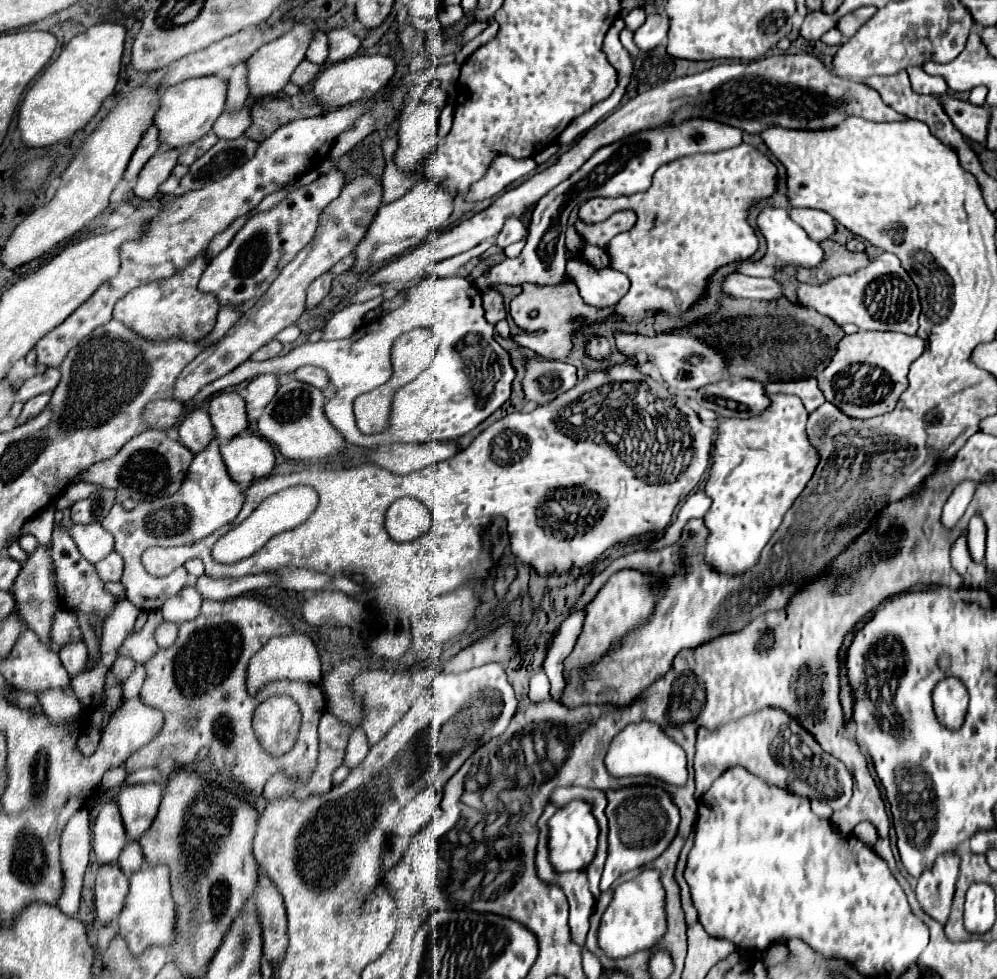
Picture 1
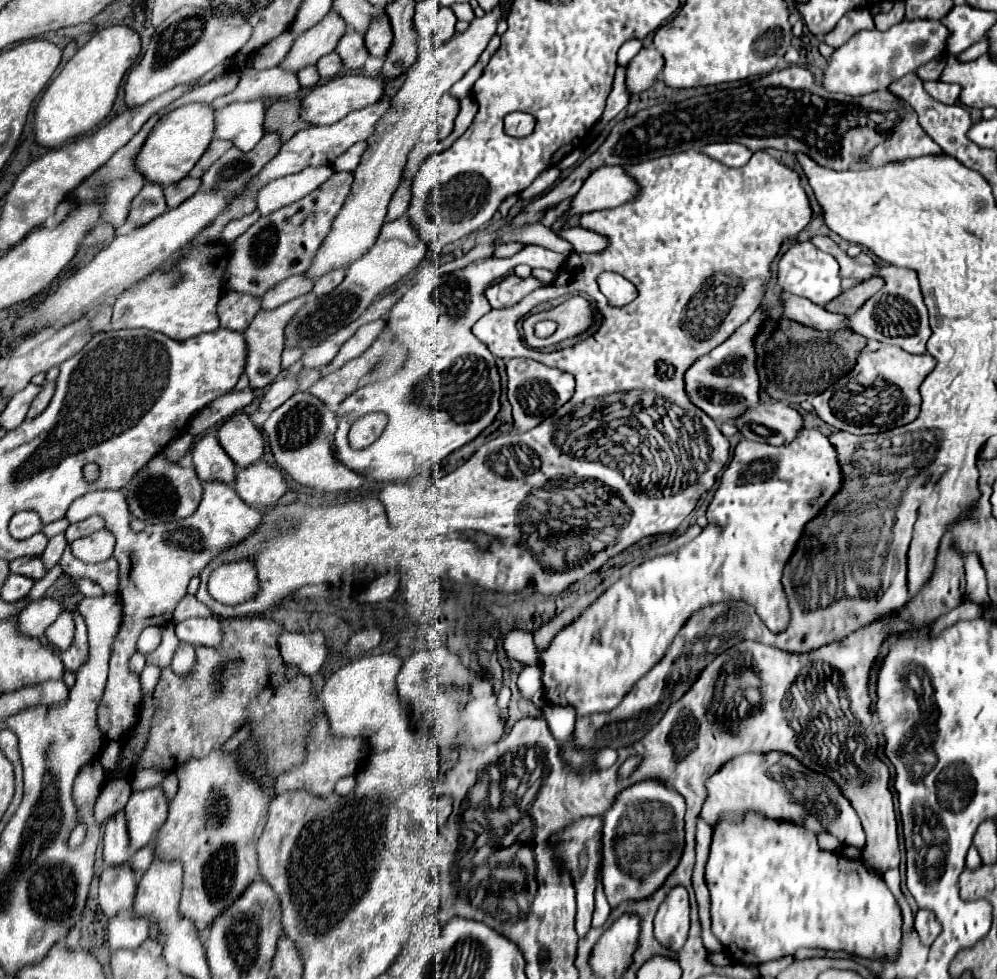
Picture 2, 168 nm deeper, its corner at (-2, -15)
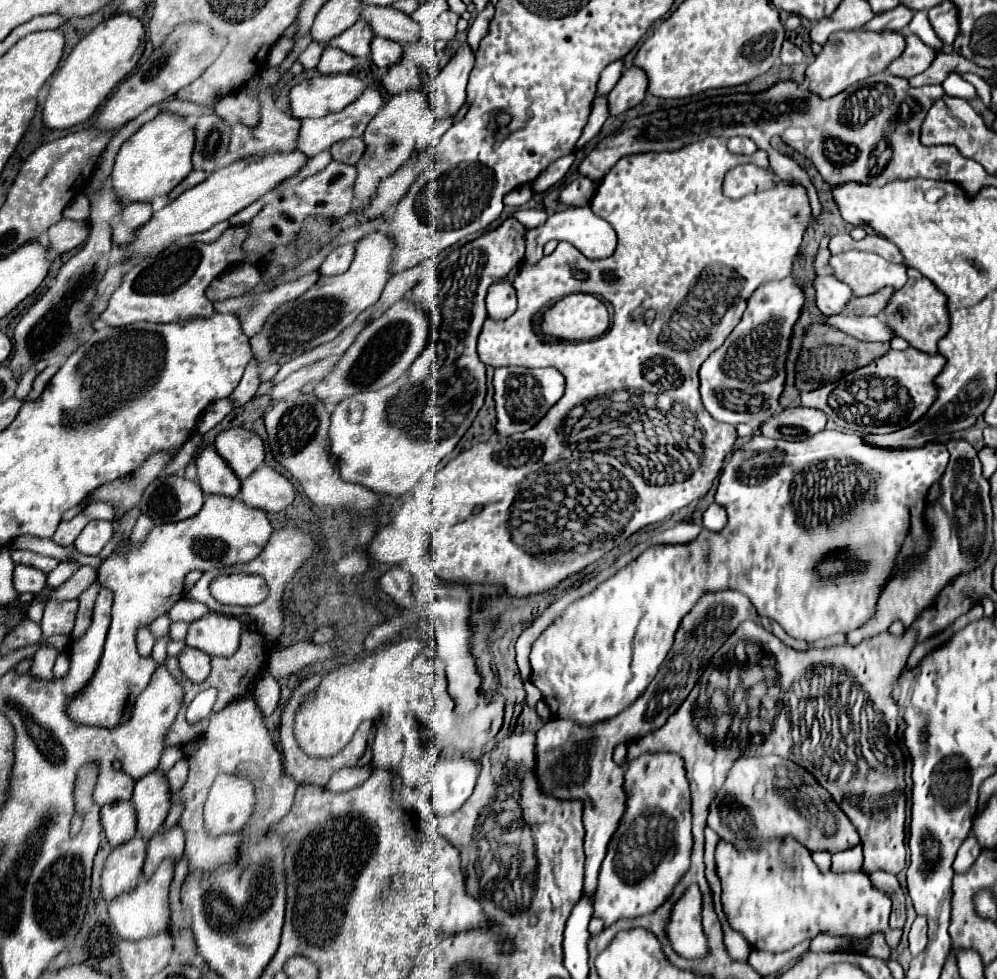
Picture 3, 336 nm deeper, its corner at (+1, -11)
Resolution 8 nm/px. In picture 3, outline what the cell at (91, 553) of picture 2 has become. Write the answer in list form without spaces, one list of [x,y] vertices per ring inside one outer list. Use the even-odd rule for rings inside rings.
[[[91,520],[83,532],[77,536],[77,540],[73,542],[73,546],[87,556],[97,556],[101,552],[101,548],[111,540],[113,536],[113,526],[111,522],[105,520]]]

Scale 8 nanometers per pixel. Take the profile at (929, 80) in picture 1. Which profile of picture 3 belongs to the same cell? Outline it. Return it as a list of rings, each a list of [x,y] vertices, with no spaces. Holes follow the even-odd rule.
[[[951,74],[945,82],[943,82],[943,90],[945,94],[949,96],[957,96],[957,98],[965,98],[965,100],[973,100],[973,98],[979,98],[977,90],[973,84],[965,82],[961,76],[957,74]]]

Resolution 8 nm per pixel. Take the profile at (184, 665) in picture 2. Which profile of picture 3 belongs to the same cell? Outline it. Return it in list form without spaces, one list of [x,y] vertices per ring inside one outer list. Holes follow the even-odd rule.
[[[185,648],[179,656],[179,666],[191,682],[203,682],[211,672],[211,658],[201,650]]]

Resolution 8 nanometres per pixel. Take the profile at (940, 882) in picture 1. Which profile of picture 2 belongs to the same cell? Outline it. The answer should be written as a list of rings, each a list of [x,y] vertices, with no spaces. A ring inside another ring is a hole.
[[[920,908],[918,910],[914,928],[920,934],[920,938],[922,938],[924,944],[932,944],[938,938],[938,934],[942,932],[942,924],[938,922],[936,914],[932,910],[928,910],[928,908]]]

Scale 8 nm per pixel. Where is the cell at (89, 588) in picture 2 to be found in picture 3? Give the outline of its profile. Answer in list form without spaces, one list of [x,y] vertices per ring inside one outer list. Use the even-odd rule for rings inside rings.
[[[59,562],[59,566],[57,566],[55,570],[51,570],[51,572],[49,572],[47,586],[49,586],[51,590],[59,588],[65,580],[69,580],[69,578],[71,578],[71,574],[75,572],[75,568],[79,568],[79,564],[77,564],[77,562]]]

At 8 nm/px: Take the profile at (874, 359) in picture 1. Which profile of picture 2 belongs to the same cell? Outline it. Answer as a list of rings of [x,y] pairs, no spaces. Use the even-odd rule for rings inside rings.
[[[882,346],[876,352],[862,350],[856,366],[812,400],[816,414],[830,426],[850,434],[878,434],[912,422],[920,408],[920,384],[934,370],[936,360],[928,354],[908,354],[898,346]]]

